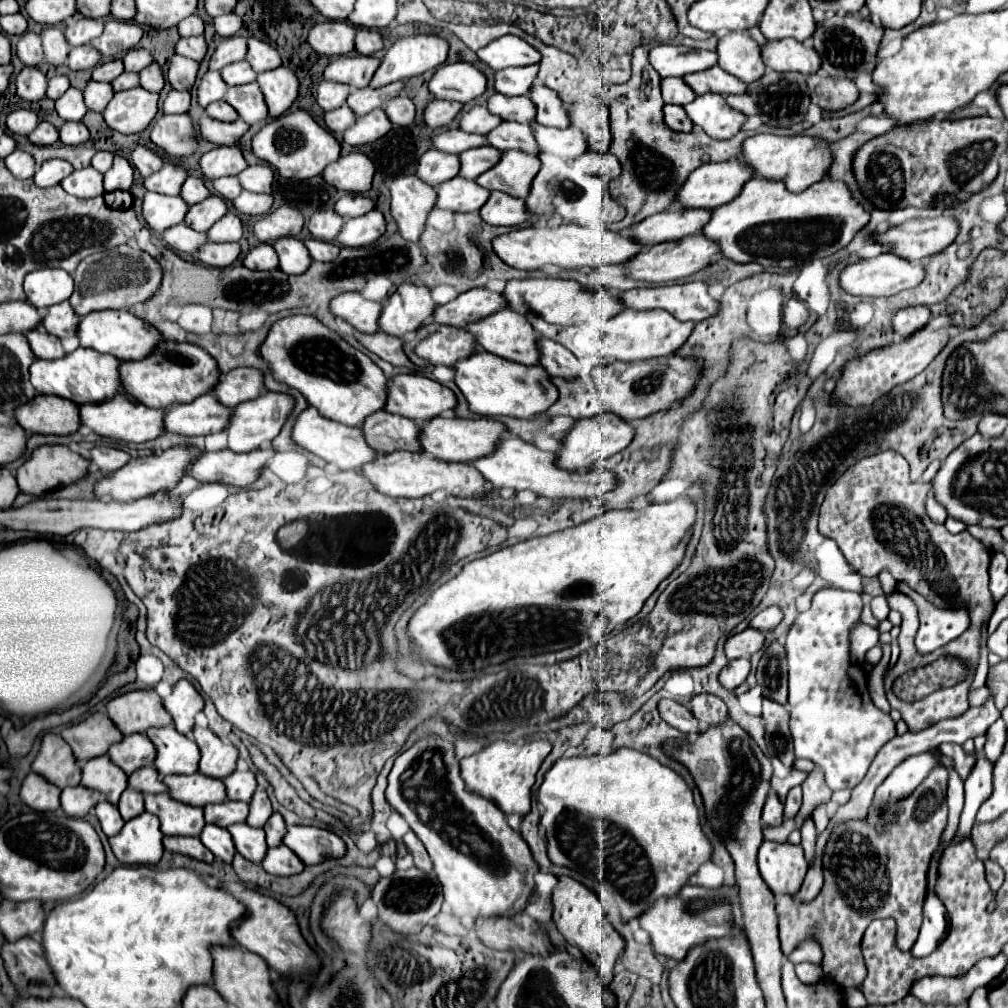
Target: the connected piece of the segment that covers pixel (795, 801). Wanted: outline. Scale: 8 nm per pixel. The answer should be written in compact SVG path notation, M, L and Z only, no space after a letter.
M801 786L793 788L789 794L787 794L787 800L785 800L785 816L793 818L801 808Z

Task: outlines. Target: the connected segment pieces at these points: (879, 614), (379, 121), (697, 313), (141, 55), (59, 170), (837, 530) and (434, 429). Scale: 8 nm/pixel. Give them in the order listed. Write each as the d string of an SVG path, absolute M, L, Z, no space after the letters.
M877 596L877 598L873 598L873 602L871 602L871 610L873 610L873 616L875 616L877 620L885 620L887 614L889 614L887 598L885 598L885 596Z
M377 108L369 114L357 118L357 122L343 132L343 142L347 142L349 146L371 144L371 142L379 140L381 136L385 136L391 128L393 128L393 124L389 122L387 114L381 108Z
M689 282L659 288L639 288L621 294L627 308L635 310L667 310L677 320L699 322L719 312L719 300L711 298L707 284Z
M133 48L131 52L127 52L123 56L123 64L127 72L141 72L143 68L147 68L147 64L153 64L151 52L143 50L143 48Z
M47 160L43 166L35 172L33 180L39 188L51 188L61 184L63 178L67 178L75 168L67 160Z
M879 452L877 456L863 458L855 466L851 466L829 490L825 496L825 502L821 504L821 514L819 514L819 532L825 538L831 538L837 542L839 550L843 552L845 560L851 564L851 568L869 578L878 577L883 569L889 570L891 576L897 582L909 584L915 592L919 592L923 598L929 602L943 606L943 608L955 608L963 602L967 602L969 614L971 614L971 628L953 640L951 644L939 648L937 652L931 654L955 654L963 658L967 664L977 664L979 660L979 630L981 624L993 614L995 602L991 600L989 592L989 562L991 562L991 552L975 540L967 530L959 534L951 534L945 524L933 522L925 514L925 498L931 490L931 484L925 482L911 482L909 478L909 464L903 456L897 452Z
M433 418L425 422L423 426L423 450L431 452L435 458L445 462L471 462L479 456L487 456L491 448L499 442L499 436L507 432L505 424L493 418L475 418L475 420L463 420L463 418Z

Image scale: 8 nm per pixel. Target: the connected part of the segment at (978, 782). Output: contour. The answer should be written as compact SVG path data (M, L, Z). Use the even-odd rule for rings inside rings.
M979 756L975 768L971 770L969 778L965 780L965 808L961 812L959 832L953 842L961 840L961 836L969 834L979 806L991 796L991 792L993 792L993 774L991 772L993 772L993 764L989 760L985 760L983 756Z

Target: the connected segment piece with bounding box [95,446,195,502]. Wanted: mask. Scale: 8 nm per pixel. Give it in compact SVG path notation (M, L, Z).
M173 446L165 450L161 456L147 456L147 458L133 458L127 466L119 468L113 476L103 478L95 486L95 496L103 500L117 500L117 502L131 502L143 496L153 496L155 492L163 492L163 488L177 488L179 482L187 476L187 464L195 460L195 452L191 446Z

